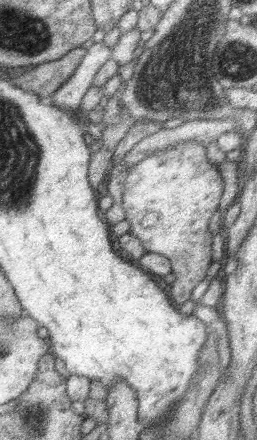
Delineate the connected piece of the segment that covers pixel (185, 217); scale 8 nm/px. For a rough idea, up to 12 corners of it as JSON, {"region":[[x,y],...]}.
{"region":[[202,143],[128,169],[130,235],[170,259],[170,301],[206,279],[224,181]]}

